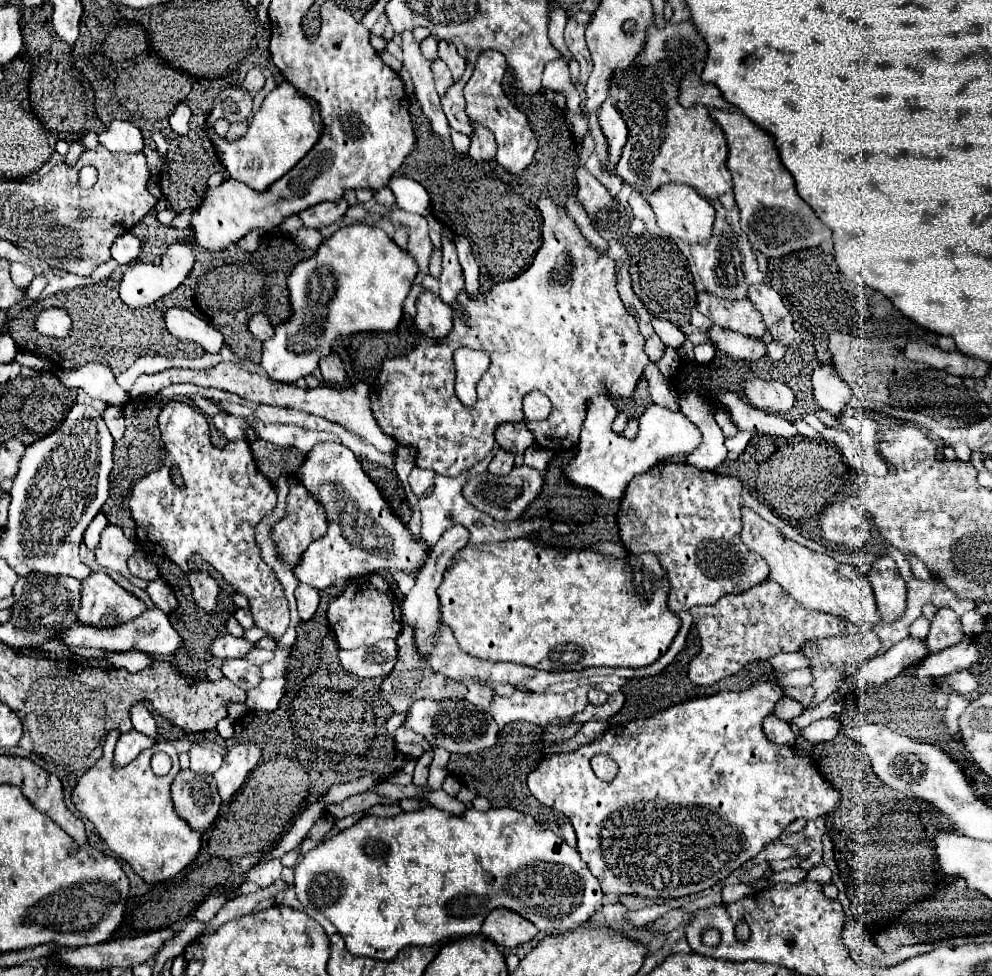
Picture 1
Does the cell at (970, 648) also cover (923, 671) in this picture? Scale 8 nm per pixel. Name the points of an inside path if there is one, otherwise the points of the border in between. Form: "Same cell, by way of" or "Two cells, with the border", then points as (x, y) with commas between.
Same cell, by way of (966, 657)

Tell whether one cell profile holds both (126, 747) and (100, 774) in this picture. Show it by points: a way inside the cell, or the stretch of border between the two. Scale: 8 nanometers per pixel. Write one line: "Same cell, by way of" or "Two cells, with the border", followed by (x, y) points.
Two cells, with the border (119, 733), (118, 742), (114, 751), (112, 765), (114, 769), (121, 769), (127, 766)

